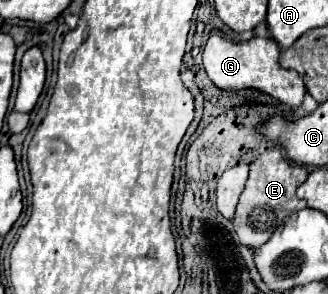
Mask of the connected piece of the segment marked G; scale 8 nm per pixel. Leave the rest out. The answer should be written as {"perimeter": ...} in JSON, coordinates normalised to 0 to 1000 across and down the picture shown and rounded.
{"perimeter":[[[643,122],[619,170],[619,231],[631,238],[637,265],[680,306],[741,306],[741,299],[784,299],[875,361],[912,361],[924,347],[930,286],[918,259],[893,238],[857,231],[851,211],[851,150],[820,122],[771,122],[753,143],[686,136],[674,122]]]}

